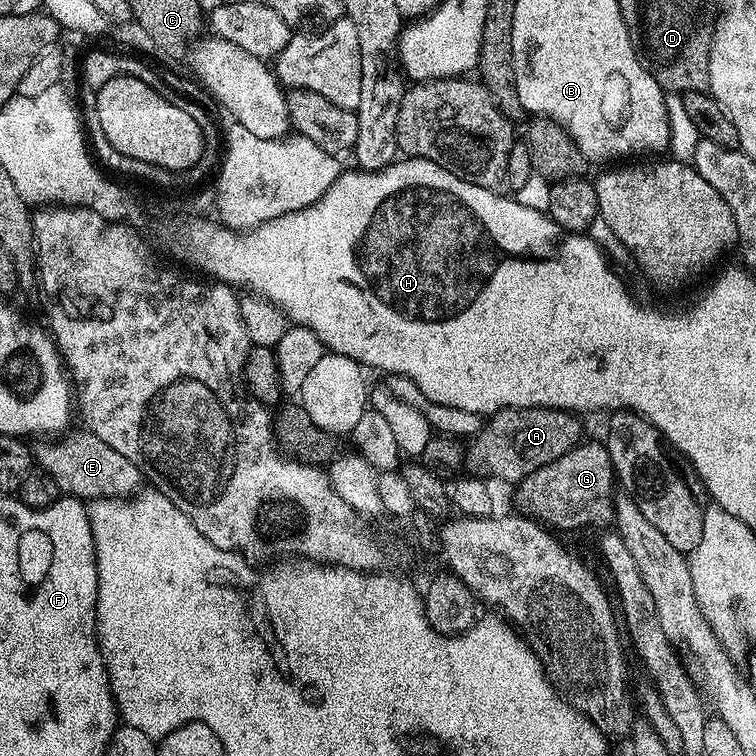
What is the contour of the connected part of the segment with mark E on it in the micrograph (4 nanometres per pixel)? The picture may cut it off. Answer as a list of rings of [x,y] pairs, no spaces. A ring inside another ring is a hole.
[[[81,430],[61,444],[48,443],[52,442],[41,443],[44,445],[35,449],[34,460],[46,474],[50,474],[50,478],[54,478],[54,482],[58,482],[63,495],[91,502],[128,500],[141,491],[142,477],[138,466],[134,466],[130,458],[122,458],[122,454],[114,450],[114,446],[106,446],[106,442],[102,442],[102,438],[98,438],[93,432]]]

